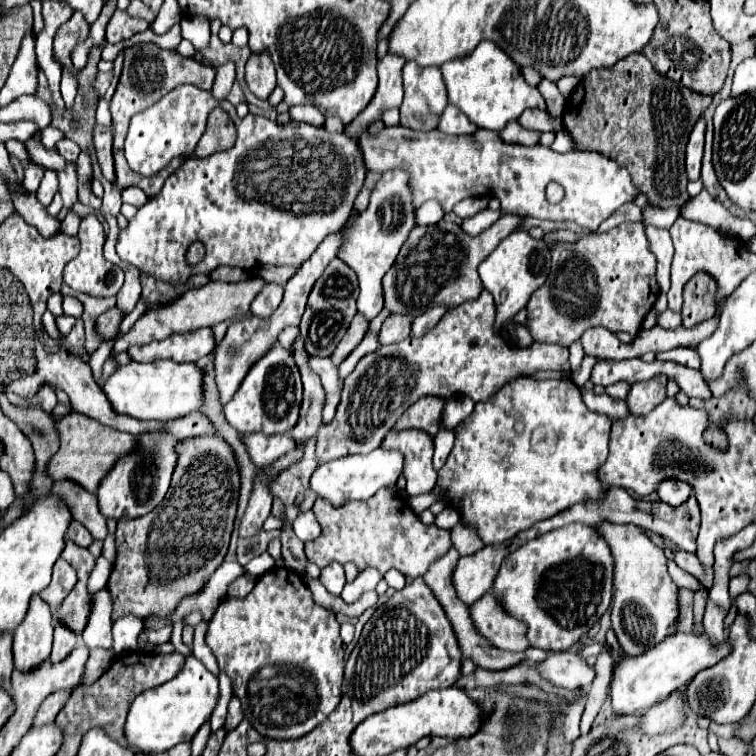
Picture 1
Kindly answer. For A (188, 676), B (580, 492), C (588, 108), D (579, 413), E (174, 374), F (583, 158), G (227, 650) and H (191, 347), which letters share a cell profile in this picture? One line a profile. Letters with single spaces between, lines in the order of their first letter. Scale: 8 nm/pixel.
A
B D
C
E
F
G
H

